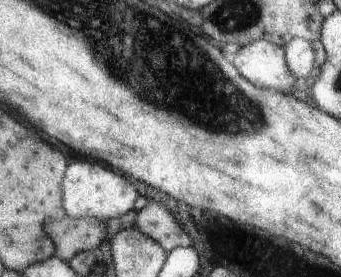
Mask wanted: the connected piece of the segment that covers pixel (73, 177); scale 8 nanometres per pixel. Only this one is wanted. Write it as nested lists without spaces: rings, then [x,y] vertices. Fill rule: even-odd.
[[[74,162],[70,164],[70,172],[66,172],[66,212],[70,212],[72,219],[110,220],[128,215],[136,198],[134,184],[100,164]]]

